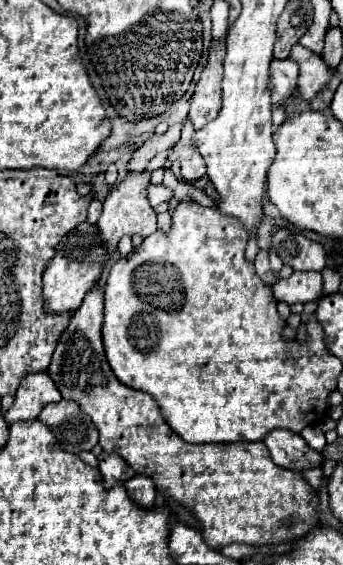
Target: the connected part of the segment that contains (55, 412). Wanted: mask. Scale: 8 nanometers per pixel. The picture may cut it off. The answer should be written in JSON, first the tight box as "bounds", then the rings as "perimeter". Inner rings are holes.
{"bounds":[38,400,98,454],"perimeter":[[[60,400],[48,404],[38,420],[52,430],[60,448],[66,452],[80,454],[98,444],[98,432],[92,426],[92,420],[80,412],[76,402]]]}

